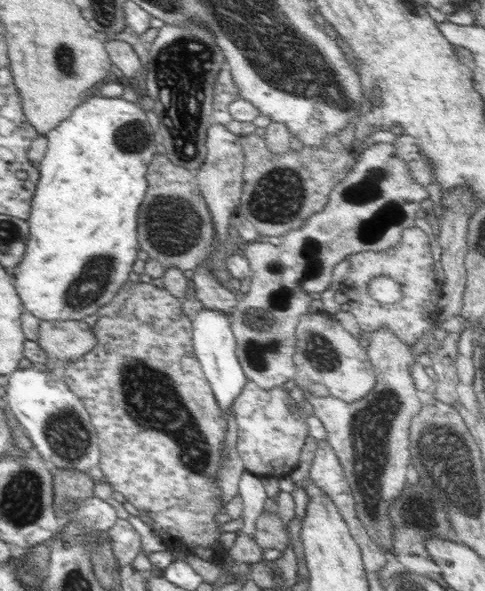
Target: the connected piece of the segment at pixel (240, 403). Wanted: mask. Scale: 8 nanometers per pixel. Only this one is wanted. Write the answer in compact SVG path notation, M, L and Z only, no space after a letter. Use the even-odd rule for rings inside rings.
M247 379L242 392L231 406L238 424L236 447L245 470L258 477L280 478L292 474L309 434L306 418L297 411L296 406L283 386L264 390ZM287 400L291 401L293 406L288 407Z

